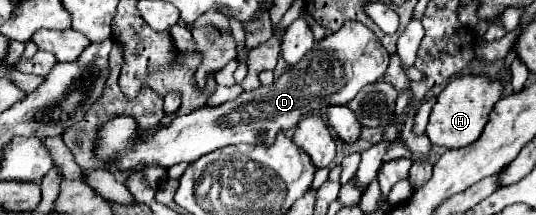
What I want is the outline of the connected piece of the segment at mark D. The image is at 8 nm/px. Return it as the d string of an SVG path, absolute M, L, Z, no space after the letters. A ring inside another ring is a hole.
M349 20L337 32L331 32L323 40L315 42L315 46L295 66L287 68L271 86L261 84L259 88L243 92L239 98L221 106L205 106L187 116L177 116L169 126L155 128L149 136L137 132L133 118L117 116L109 120L101 128L101 146L97 146L97 154L101 158L113 158L113 162L123 170L133 170L149 164L171 168L181 160L195 162L197 158L229 144L245 142L271 146L275 136L293 128L301 116L325 110L325 106L347 104L363 86L381 80L387 64L389 54L377 36L361 22ZM225 118L229 118L229 124L223 124Z

